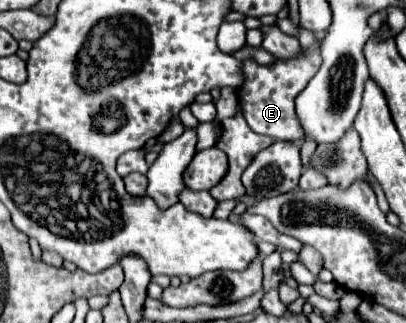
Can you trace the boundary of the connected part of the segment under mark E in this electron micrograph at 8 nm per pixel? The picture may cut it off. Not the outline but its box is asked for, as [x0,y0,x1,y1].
[236,52,320,142]

